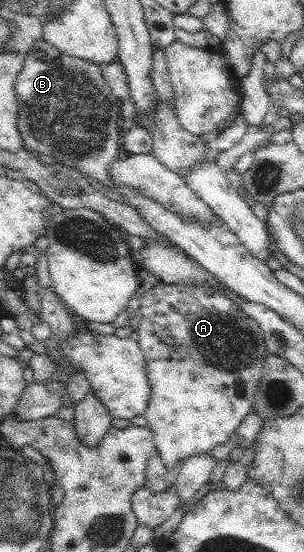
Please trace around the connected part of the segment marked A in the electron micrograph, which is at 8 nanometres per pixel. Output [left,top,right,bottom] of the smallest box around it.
[135,283,269,467]

